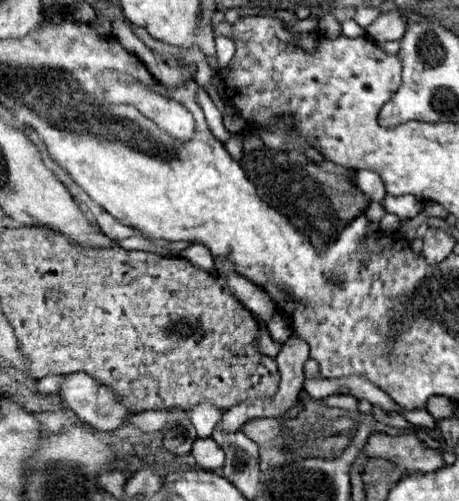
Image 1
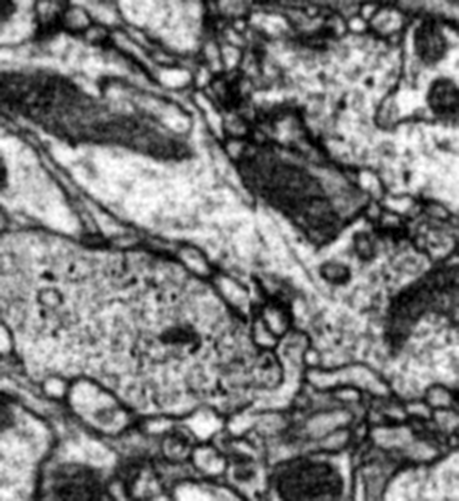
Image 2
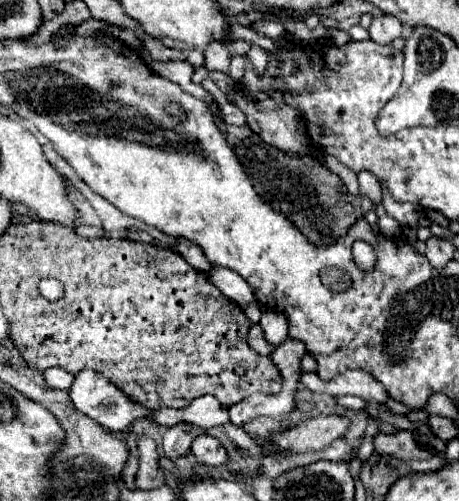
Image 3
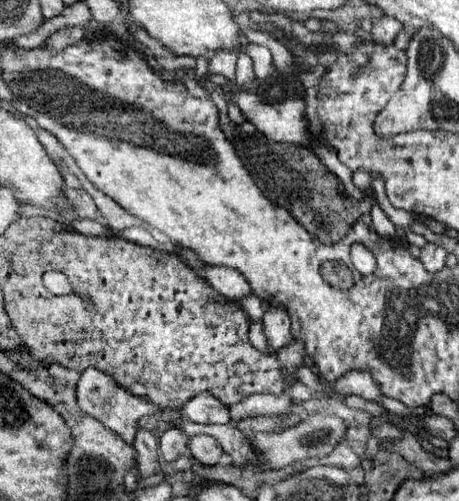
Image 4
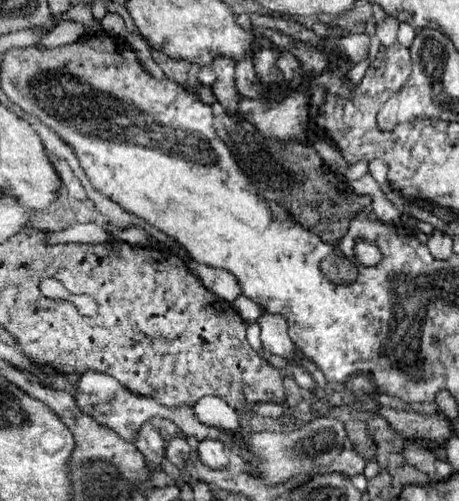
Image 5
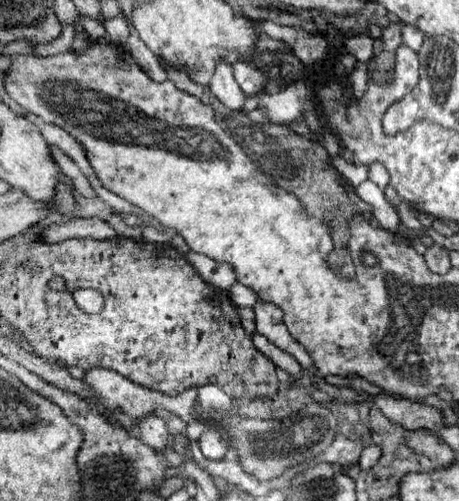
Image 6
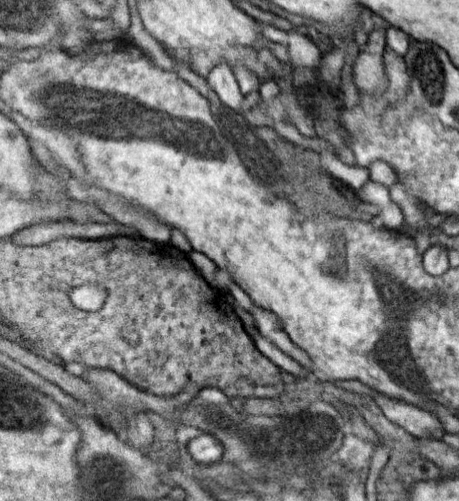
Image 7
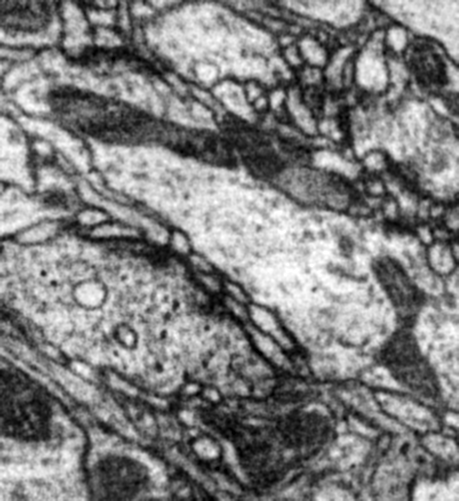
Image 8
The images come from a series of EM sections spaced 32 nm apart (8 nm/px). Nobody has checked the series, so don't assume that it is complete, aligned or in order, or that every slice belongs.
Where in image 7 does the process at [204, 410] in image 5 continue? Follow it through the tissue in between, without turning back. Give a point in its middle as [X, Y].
[210, 396]

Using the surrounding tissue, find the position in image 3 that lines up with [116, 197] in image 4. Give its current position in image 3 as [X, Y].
[114, 197]

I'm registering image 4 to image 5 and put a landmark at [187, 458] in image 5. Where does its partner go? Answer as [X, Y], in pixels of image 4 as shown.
[179, 454]

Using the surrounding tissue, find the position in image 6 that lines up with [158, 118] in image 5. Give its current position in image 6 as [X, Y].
[161, 119]

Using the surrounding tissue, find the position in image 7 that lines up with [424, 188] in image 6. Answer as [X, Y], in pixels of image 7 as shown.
[434, 186]

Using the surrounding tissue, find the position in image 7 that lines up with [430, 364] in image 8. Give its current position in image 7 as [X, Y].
[423, 365]

